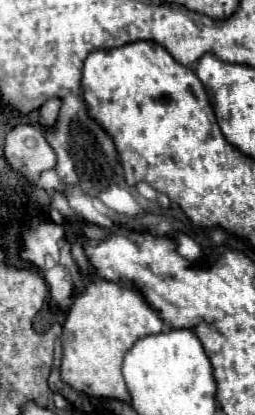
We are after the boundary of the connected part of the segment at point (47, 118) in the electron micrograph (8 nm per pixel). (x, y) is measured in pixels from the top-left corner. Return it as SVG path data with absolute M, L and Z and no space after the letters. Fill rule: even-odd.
M48 99L42 107L40 107L40 121L44 123L44 125L52 125L54 123L54 119L56 119L56 115L58 115L58 109L60 109L60 99Z

